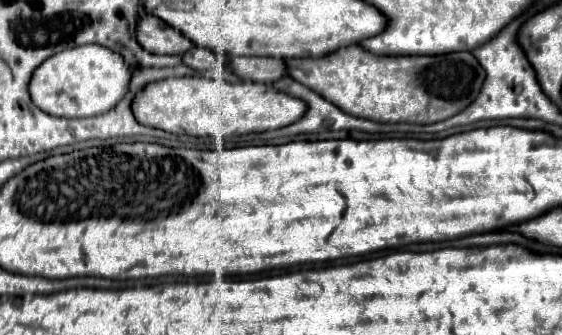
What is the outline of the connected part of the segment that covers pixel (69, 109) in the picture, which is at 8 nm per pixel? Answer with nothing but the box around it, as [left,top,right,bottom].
[29,44,133,117]

